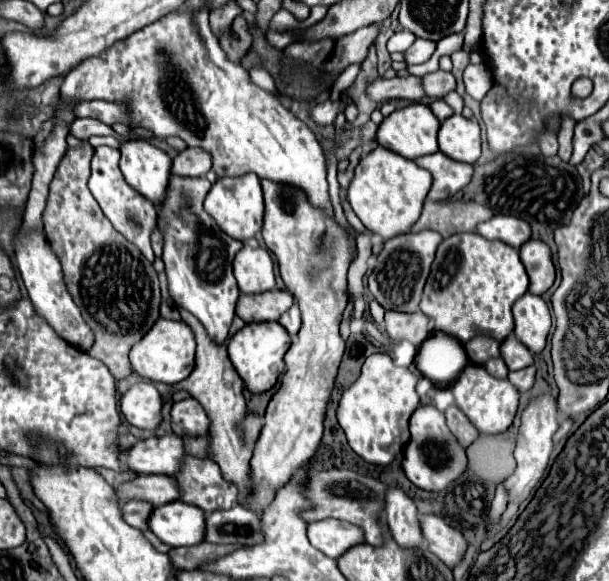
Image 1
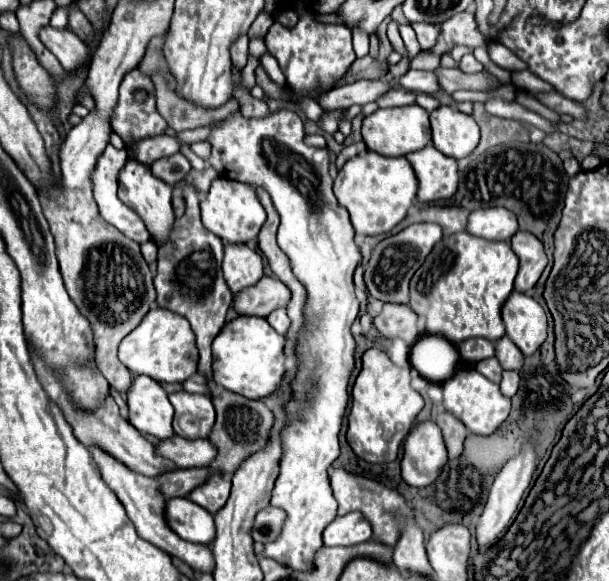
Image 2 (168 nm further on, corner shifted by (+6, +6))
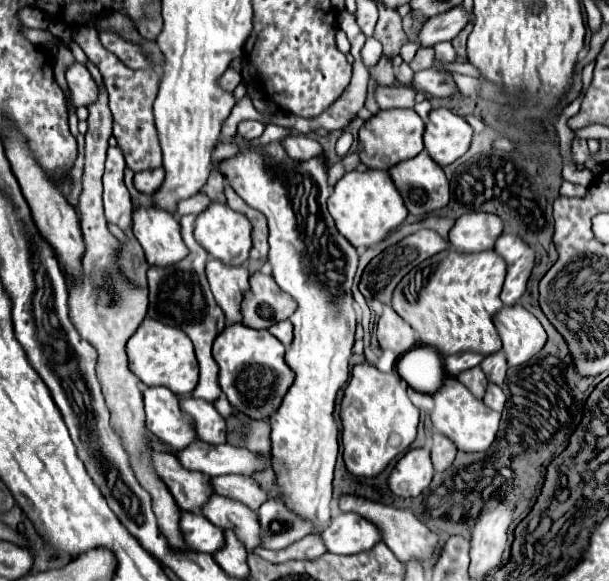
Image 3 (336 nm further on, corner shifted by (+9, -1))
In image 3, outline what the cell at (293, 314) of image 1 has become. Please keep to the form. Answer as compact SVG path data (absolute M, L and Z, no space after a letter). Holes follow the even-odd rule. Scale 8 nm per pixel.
M291 321L275 323L273 327L269 327L269 333L275 335L275 337L285 345L285 347L289 347L291 341L293 341L293 325L291 325Z

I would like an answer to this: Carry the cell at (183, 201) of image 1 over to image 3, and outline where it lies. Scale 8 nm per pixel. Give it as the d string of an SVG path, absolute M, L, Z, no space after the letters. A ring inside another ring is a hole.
M183 215L179 219L179 223L181 223L181 237L189 249L189 255L181 263L175 263L169 267L149 267L149 271L147 271L149 317L157 319L165 325L179 327L189 335L189 339L195 345L195 355L199 361L199 383L193 391L193 397L201 397L205 401L215 401L221 395L221 389L217 383L219 367L211 355L211 345L213 345L213 339L217 337L217 333L221 331L221 327L225 327L225 323L221 319L223 311L215 303L213 293L207 283L207 275L205 275L205 265L209 261L209 253L193 237L195 215ZM219 323L221 323L221 327L219 327Z

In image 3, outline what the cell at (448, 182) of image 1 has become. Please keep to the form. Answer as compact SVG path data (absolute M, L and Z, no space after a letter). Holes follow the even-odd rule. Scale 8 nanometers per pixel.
M427 151L397 163L389 175L413 215L431 213L449 203L449 181Z

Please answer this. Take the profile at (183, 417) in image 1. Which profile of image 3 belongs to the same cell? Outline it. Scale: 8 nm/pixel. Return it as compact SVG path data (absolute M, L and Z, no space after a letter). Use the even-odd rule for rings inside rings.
M195 397L181 399L181 411L191 417L199 441L219 445L225 443L225 419L215 411L213 403Z

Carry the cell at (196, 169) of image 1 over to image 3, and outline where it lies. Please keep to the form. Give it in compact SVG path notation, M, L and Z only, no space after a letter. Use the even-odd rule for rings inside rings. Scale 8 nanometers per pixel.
M157 167L157 169L149 169L149 171L141 171L135 173L135 187L143 193L155 193L165 181L165 169Z

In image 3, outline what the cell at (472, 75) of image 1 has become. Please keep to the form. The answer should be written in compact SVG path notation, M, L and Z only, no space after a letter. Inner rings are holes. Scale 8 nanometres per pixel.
M449 41L437 43L437 47L433 47L433 49L435 49L435 57L441 63L455 63L457 61L457 55L455 55L455 51L453 51L453 47L451 47Z

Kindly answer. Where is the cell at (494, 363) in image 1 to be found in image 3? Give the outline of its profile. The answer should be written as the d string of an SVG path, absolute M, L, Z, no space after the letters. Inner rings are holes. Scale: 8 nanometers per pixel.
M481 367L467 369L461 375L457 375L457 379L461 383L465 383L465 387L469 387L469 391L473 391L473 395L477 395L477 399L483 399L489 381L487 381L487 377L485 377L485 373L483 373Z

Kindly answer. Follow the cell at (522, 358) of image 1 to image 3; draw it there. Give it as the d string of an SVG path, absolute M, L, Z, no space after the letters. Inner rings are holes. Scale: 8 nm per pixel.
M503 351L491 353L489 357L485 357L485 359L481 361L481 369L485 371L485 375L487 375L487 379L489 379L491 383L503 385L503 381L505 381L505 371L507 371L505 353L503 353Z

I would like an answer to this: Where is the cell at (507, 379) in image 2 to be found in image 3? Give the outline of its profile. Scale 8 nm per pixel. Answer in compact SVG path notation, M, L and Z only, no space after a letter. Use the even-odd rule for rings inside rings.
M489 383L483 401L489 403L489 407L495 409L495 411L503 411L503 407L505 407L505 399L507 399L507 397L505 397L503 389L501 389L499 385L495 385L495 383Z

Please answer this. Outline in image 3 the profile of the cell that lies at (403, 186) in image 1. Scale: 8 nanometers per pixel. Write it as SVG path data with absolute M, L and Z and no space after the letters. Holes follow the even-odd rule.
M367 169L367 171L349 171L337 181L329 197L329 213L335 219L339 233L345 235L349 243L357 247L357 251L361 251L385 239L389 231L393 231L405 221L409 211L389 173L383 169Z

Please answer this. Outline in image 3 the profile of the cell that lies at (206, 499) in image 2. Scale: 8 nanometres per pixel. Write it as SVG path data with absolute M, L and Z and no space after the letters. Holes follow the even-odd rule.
M211 495L209 501L201 507L201 513L217 527L233 527L233 531L241 535L241 541L245 543L245 547L249 547L249 551L259 547L257 515L243 503L223 495Z

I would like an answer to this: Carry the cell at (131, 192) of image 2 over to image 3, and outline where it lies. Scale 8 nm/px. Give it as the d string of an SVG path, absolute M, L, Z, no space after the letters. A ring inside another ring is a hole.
M155 205L133 207L133 233L145 249L149 265L167 267L189 253L179 233L179 221Z

